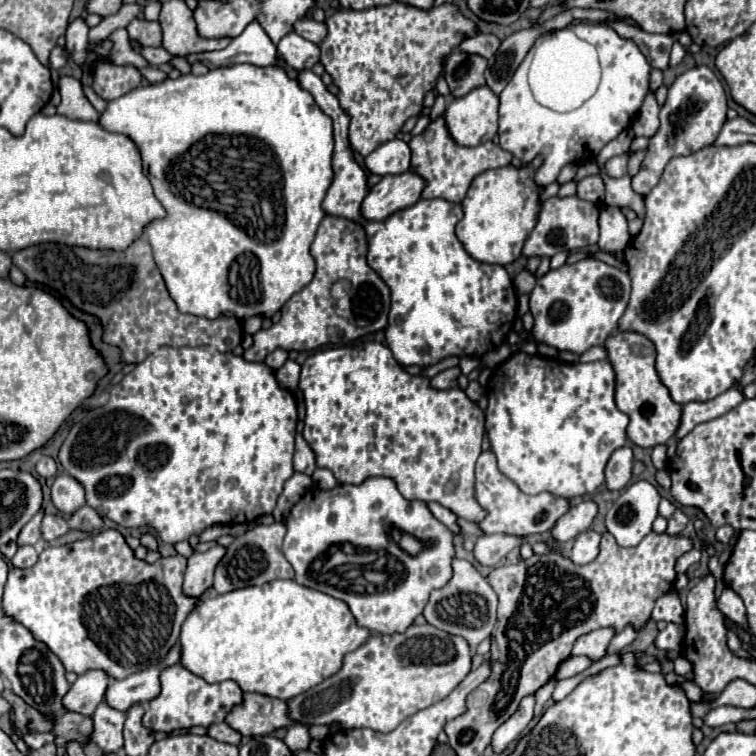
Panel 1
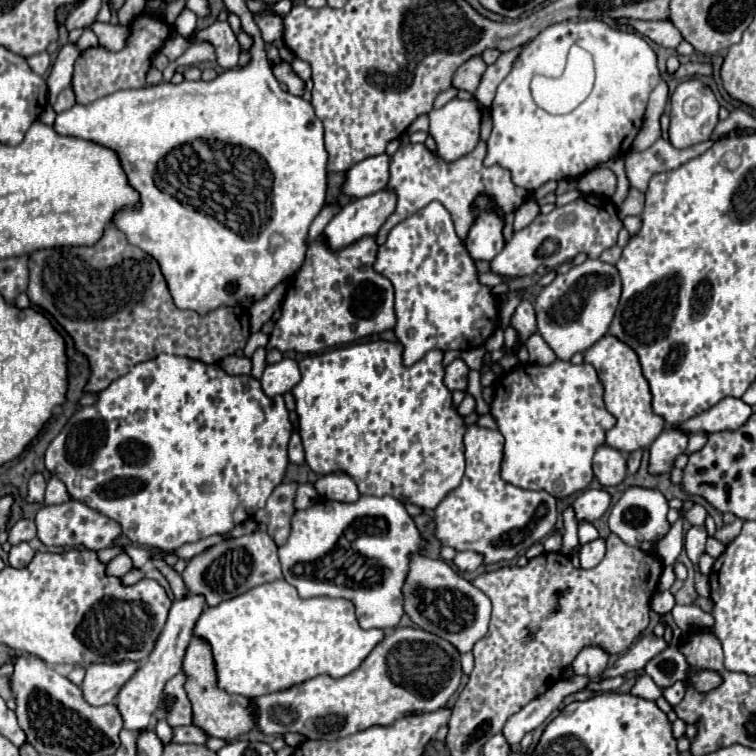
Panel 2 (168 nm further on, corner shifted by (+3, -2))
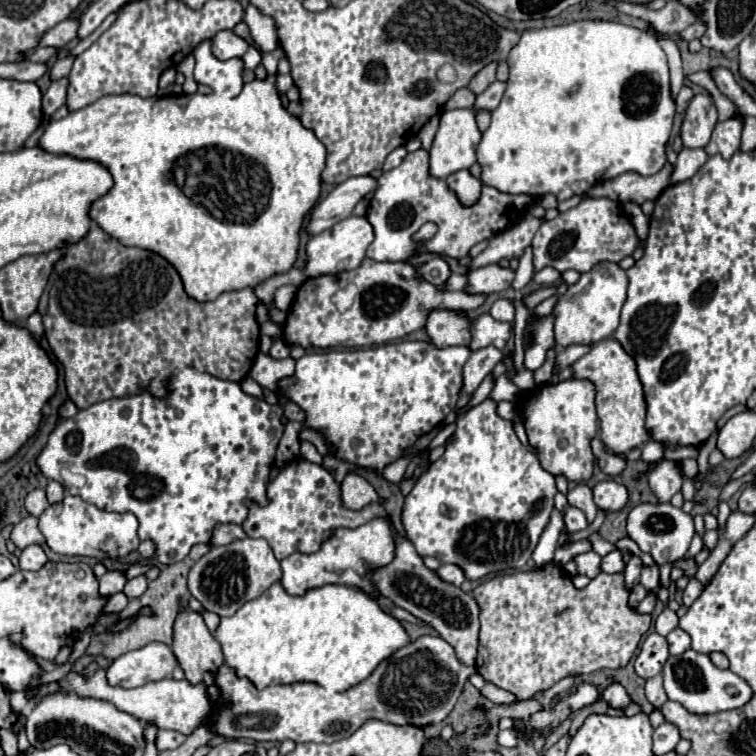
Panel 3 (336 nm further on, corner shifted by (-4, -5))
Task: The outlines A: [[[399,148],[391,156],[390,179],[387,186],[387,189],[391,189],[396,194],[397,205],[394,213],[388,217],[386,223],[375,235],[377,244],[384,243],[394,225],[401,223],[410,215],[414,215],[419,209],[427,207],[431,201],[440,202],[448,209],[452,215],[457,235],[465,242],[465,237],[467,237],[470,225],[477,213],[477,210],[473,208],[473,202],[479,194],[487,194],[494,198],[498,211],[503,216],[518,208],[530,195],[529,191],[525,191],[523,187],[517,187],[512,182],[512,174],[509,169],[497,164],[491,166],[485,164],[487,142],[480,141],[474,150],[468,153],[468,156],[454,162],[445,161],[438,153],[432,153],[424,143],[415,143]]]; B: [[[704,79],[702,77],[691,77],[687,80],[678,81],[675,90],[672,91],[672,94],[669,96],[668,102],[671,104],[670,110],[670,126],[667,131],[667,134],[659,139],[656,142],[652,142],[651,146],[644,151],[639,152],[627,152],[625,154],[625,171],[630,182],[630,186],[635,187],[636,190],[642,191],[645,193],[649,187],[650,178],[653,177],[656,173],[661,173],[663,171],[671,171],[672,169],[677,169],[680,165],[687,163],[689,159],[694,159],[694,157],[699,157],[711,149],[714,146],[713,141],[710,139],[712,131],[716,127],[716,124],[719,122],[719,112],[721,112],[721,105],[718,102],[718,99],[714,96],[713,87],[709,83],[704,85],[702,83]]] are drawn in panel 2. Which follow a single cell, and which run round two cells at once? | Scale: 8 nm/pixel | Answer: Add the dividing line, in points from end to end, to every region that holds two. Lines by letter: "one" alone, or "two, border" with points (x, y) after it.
A: one
B: two, border (665, 136), (676, 148), (685, 148), (704, 139), (709, 139)

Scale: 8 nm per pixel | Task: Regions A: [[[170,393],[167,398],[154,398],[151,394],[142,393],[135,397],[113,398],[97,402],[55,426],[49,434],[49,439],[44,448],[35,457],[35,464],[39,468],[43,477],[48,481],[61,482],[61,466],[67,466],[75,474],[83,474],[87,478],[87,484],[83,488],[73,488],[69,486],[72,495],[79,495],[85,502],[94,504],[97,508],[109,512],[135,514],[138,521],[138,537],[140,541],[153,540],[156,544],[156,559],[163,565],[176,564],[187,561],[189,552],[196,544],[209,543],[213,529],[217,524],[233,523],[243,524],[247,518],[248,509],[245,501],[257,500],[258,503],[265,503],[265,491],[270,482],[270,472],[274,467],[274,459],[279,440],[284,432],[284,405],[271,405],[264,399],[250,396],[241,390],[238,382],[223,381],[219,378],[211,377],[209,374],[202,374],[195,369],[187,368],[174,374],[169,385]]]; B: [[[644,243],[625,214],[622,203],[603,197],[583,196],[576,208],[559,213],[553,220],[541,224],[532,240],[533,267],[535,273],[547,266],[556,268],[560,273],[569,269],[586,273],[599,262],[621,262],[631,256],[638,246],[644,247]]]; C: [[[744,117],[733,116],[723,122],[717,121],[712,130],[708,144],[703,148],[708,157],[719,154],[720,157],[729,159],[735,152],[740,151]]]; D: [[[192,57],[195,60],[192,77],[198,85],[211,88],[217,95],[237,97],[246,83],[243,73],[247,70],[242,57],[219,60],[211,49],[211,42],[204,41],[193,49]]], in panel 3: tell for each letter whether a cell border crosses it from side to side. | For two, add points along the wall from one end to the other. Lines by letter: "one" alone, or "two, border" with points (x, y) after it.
A: one
B: one
C: one
D: one

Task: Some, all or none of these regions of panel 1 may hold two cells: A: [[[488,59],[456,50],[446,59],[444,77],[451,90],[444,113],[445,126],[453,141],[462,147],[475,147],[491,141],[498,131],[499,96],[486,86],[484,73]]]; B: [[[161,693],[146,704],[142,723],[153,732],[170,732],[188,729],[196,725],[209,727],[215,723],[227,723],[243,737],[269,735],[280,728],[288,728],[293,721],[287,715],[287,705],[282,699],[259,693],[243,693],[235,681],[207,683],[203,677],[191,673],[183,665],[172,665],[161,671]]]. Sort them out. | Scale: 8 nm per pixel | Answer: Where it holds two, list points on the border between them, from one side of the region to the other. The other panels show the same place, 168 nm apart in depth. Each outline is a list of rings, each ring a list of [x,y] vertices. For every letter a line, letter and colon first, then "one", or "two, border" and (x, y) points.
A: two, border (485, 86), (473, 88), (462, 96), (451, 99)
B: two, border (244, 693), (242, 698), (225, 715), (224, 721)

